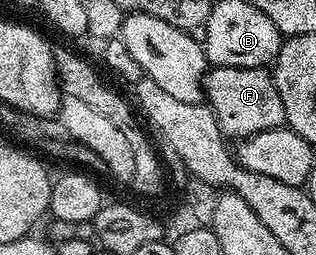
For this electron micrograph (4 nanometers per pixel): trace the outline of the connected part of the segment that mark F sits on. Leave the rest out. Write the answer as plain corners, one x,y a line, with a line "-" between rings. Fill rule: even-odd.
212,67
204,76
204,89
220,133
229,140
250,139
286,124
286,109
282,109
282,97
278,97
276,81
268,67

